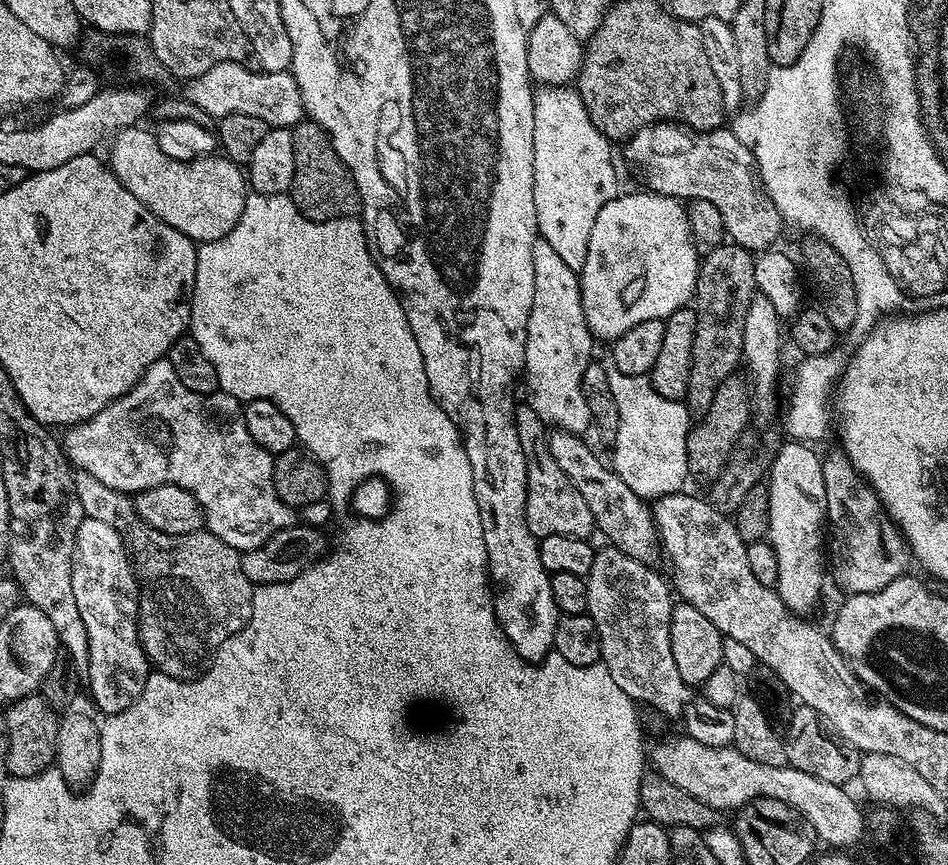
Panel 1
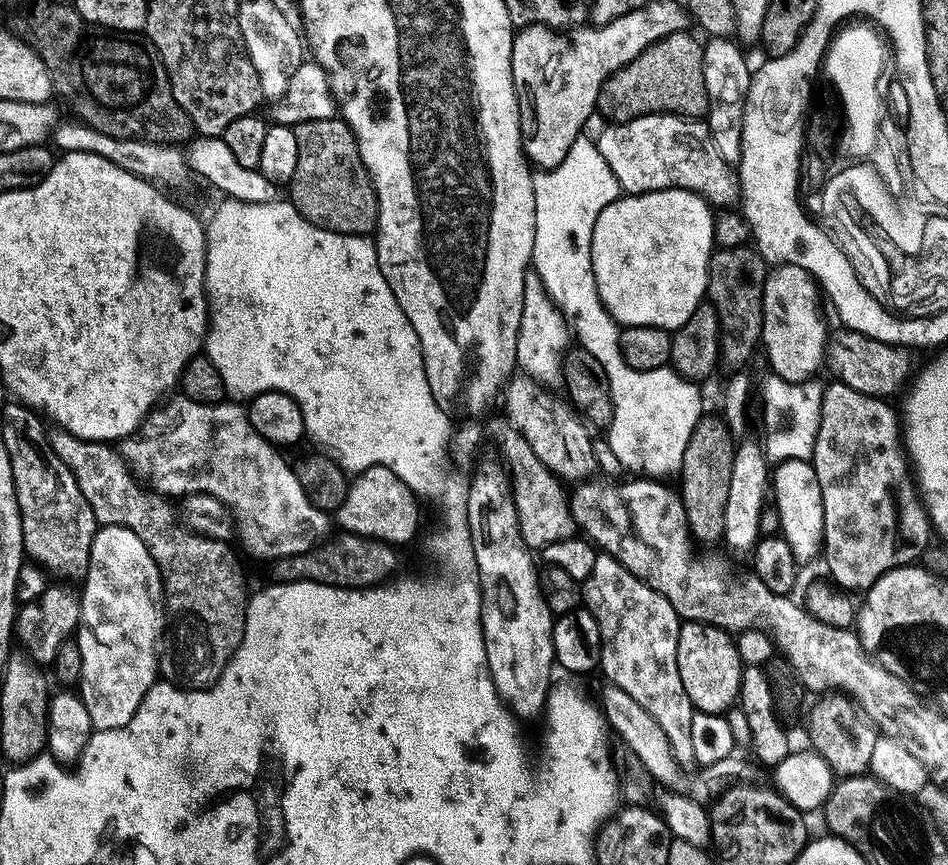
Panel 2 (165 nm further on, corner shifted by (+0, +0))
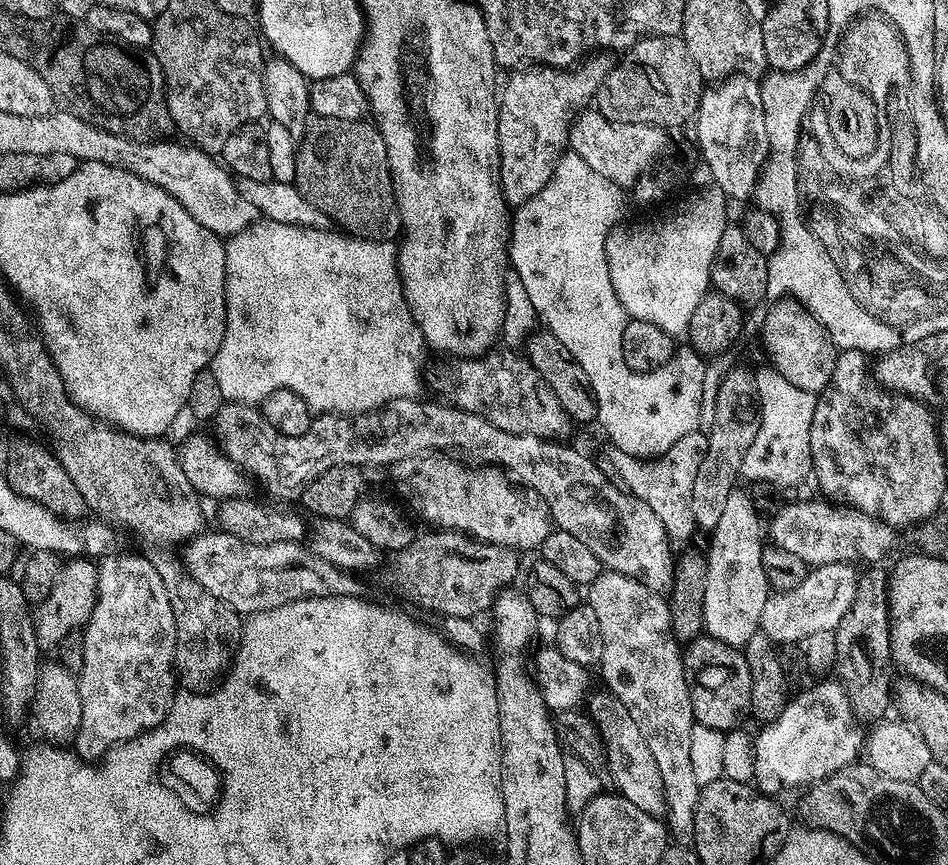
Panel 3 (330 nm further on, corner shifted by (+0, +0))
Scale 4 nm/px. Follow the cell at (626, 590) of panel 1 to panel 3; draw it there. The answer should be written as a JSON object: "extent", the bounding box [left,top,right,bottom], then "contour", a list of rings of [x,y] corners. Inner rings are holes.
{"extent":[586,570,702,846],"contour":[[[611,570],[601,571],[600,576],[594,583],[587,585],[586,603],[592,607],[594,614],[598,617],[598,626],[602,626],[602,658],[598,665],[598,671],[604,675],[607,691],[613,692],[618,698],[618,702],[622,702],[622,706],[626,706],[626,710],[630,710],[630,718],[634,718],[634,722],[638,722],[638,730],[642,732],[642,738],[646,742],[646,746],[650,746],[650,754],[654,754],[654,766],[658,766],[658,774],[662,780],[662,790],[664,791],[664,807],[666,809],[666,827],[668,835],[677,845],[688,846],[695,841],[694,834],[694,818],[696,817],[696,804],[700,801],[700,789],[702,785],[694,782],[694,770],[690,767],[690,730],[693,726],[692,719],[692,699],[690,698],[690,690],[688,689],[688,679],[684,676],[684,659],[678,643],[672,636],[670,612],[668,610],[668,601],[661,593],[651,592],[644,584],[639,584],[634,578],[624,576],[621,572],[613,572]]]}

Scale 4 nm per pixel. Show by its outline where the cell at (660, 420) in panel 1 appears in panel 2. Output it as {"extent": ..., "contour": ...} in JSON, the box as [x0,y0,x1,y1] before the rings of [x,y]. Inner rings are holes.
{"extent":[531,134,702,478],"contour":[[[581,134],[570,146],[570,154],[558,162],[558,166],[547,170],[540,170],[533,175],[534,194],[536,195],[536,221],[534,222],[534,250],[532,251],[531,267],[538,273],[544,282],[544,288],[560,309],[570,319],[571,329],[578,339],[579,347],[584,348],[598,362],[602,362],[602,370],[606,370],[608,389],[612,395],[614,414],[612,425],[606,430],[606,438],[610,442],[610,450],[614,450],[618,462],[629,473],[639,474],[644,478],[668,478],[671,474],[679,473],[683,462],[683,454],[686,452],[688,440],[694,432],[695,424],[702,415],[700,409],[699,383],[685,380],[682,384],[664,384],[660,376],[668,376],[666,372],[646,370],[648,376],[636,376],[638,370],[634,370],[622,358],[620,349],[621,325],[604,308],[602,298],[598,294],[598,286],[594,282],[594,270],[592,269],[592,235],[594,234],[594,222],[598,222],[598,214],[610,202],[619,200],[622,189],[614,171],[607,164],[599,152],[597,141],[588,134]]]}

